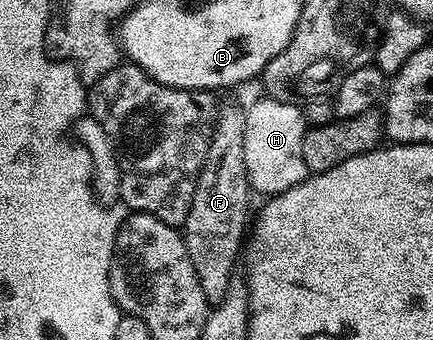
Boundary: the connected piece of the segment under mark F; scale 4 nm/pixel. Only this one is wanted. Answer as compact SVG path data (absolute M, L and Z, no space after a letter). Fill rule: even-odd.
M234 103L217 108L208 157L204 161L204 169L198 178L196 193L184 224L188 257L192 257L192 269L196 269L200 289L204 289L206 302L211 305L221 302L228 290L228 281L232 281L236 274L237 267L234 266L240 263L238 250L241 247L243 250L244 236L251 218L252 188L244 165L245 119L245 110Z

